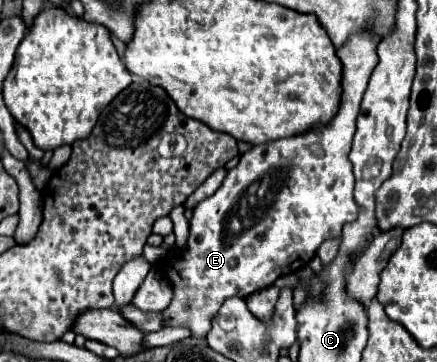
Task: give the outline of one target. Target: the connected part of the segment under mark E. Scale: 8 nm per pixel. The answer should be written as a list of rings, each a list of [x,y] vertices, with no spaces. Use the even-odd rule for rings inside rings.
[[[352,35],[352,39],[342,49],[338,49],[338,57],[344,65],[344,81],[342,105],[332,123],[318,125],[304,135],[276,139],[272,143],[248,149],[246,153],[242,153],[240,163],[228,171],[220,189],[194,207],[194,215],[190,219],[190,235],[184,251],[170,251],[168,257],[158,261],[158,265],[162,265],[160,271],[172,285],[174,293],[172,303],[162,311],[164,327],[186,327],[190,329],[192,337],[206,339],[212,327],[212,317],[228,297],[244,299],[254,291],[270,287],[278,277],[290,275],[296,269],[304,267],[314,257],[320,243],[340,237],[342,225],[358,217],[358,203],[354,199],[354,175],[348,153],[356,131],[360,101],[366,91],[368,77],[378,63],[376,43],[378,39],[372,35]],[[316,139],[318,145],[322,145],[322,153],[320,149],[314,151]]]

